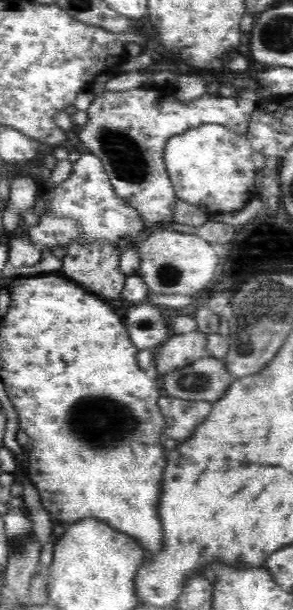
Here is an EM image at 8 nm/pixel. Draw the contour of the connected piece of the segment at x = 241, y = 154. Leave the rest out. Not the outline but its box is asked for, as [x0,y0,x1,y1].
[164,124,257,211]

